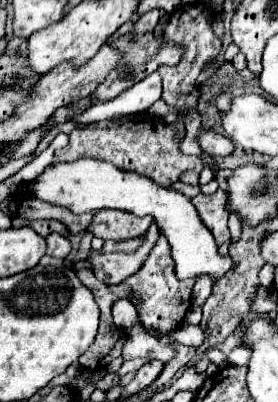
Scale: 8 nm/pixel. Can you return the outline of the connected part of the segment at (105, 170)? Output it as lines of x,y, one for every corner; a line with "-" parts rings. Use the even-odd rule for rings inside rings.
85,157
85,159
73,161
73,163
57,163
57,165
47,167
37,177
35,195
41,201
67,207
73,213
99,211
99,209
123,209
123,211
131,211
139,217
141,215
155,217
159,229
167,235
169,245
173,249
177,277
187,279
187,277
211,275
213,279
217,279
233,267
231,257
221,257
217,253
217,243
215,243
211,231
199,219
193,203
183,193
179,193
171,187
159,187
159,185
155,185
155,181
151,181
145,175
129,173
129,171
117,169
111,163

